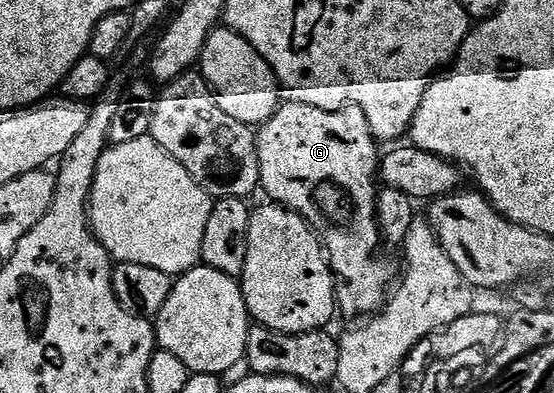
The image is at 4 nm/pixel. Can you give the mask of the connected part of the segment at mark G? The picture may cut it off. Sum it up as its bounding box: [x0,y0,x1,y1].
[258,100,397,319]

